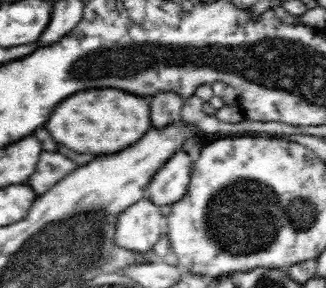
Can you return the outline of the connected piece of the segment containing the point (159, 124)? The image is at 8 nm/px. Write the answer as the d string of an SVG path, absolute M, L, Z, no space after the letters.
M160 93L158 96L149 98L151 113L151 128L162 130L172 124L181 122L181 110L183 100L174 93Z

